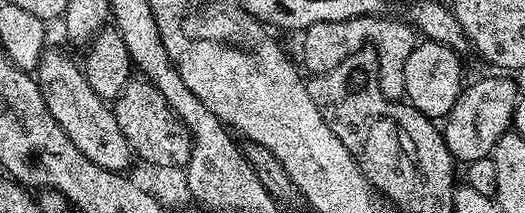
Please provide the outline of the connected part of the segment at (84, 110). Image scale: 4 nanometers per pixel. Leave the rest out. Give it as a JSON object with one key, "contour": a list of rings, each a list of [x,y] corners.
{"contour":[[[49,46],[42,52],[41,60],[37,63],[35,79],[38,86],[41,87],[43,102],[47,102],[47,110],[51,110],[51,118],[55,118],[55,122],[59,122],[59,126],[63,126],[67,138],[71,138],[71,142],[75,142],[77,149],[82,154],[87,154],[87,158],[91,158],[91,162],[95,162],[95,166],[103,166],[103,170],[124,173],[129,160],[131,161],[129,143],[127,138],[123,138],[123,130],[119,130],[119,122],[115,122],[112,107],[102,100],[99,94],[95,94],[95,90],[91,90],[82,65],[78,61],[76,64],[67,53]]]}

